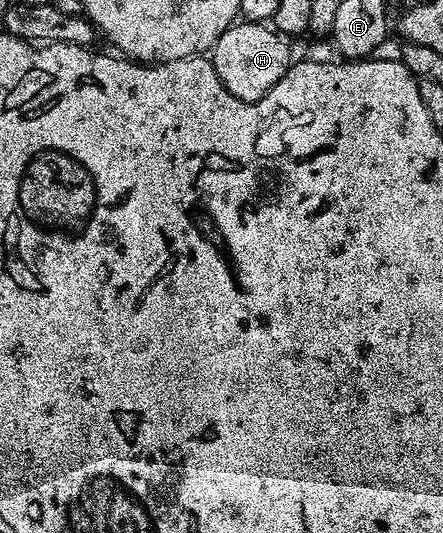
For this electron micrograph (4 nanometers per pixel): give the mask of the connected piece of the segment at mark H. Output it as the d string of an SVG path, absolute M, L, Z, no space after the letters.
M241 20L217 39L210 50L210 60L218 79L239 101L257 101L267 95L286 75L294 56L288 50L289 42L267 24Z

